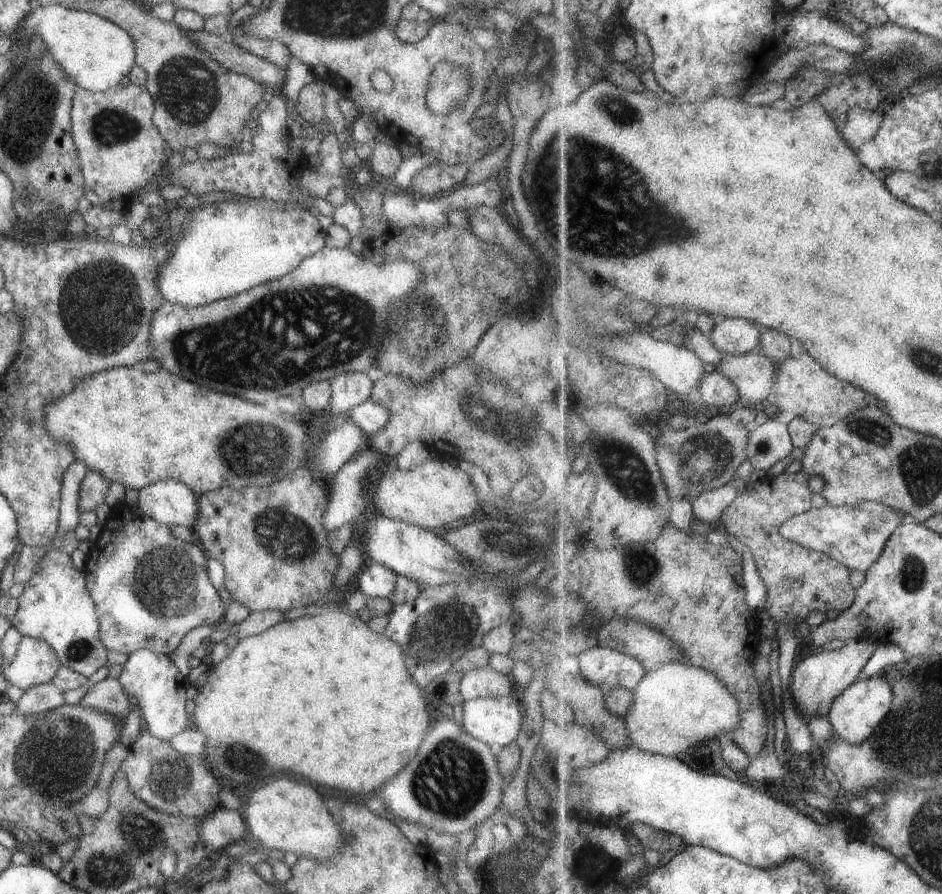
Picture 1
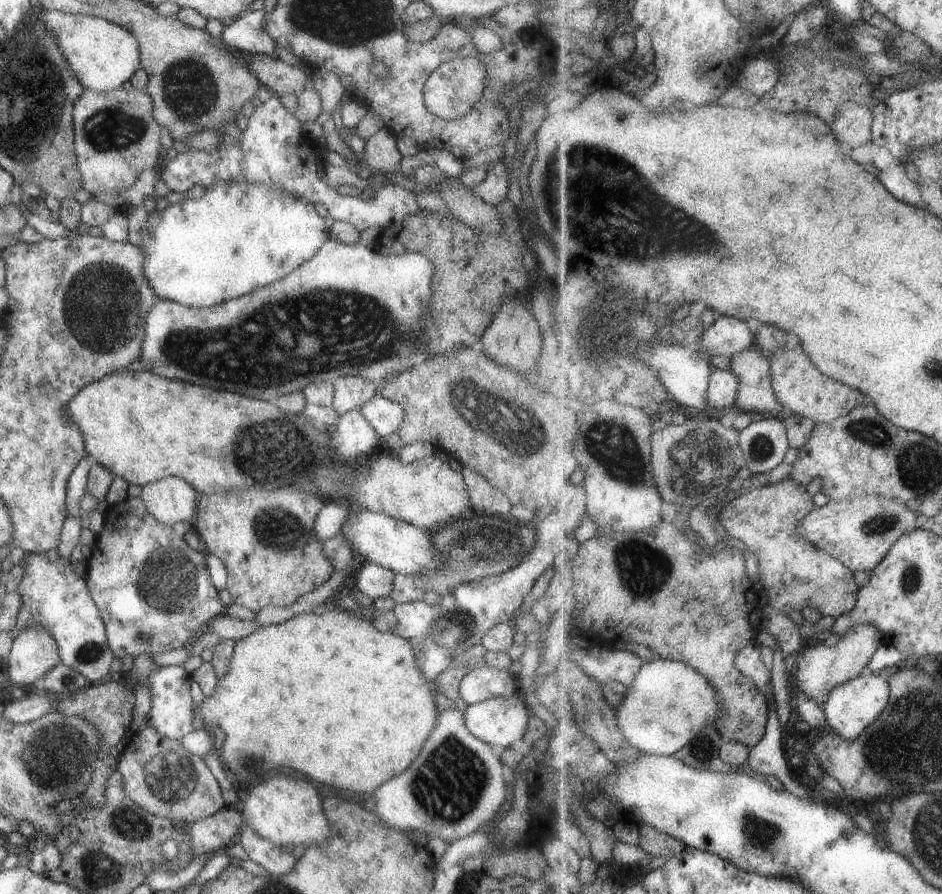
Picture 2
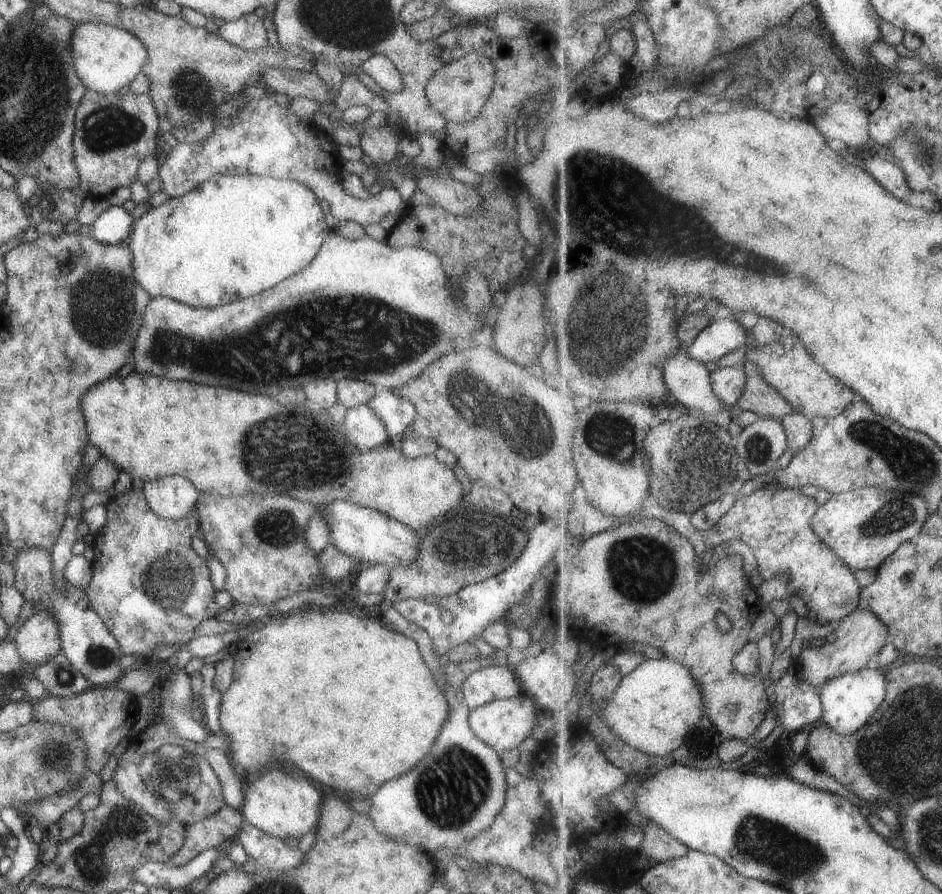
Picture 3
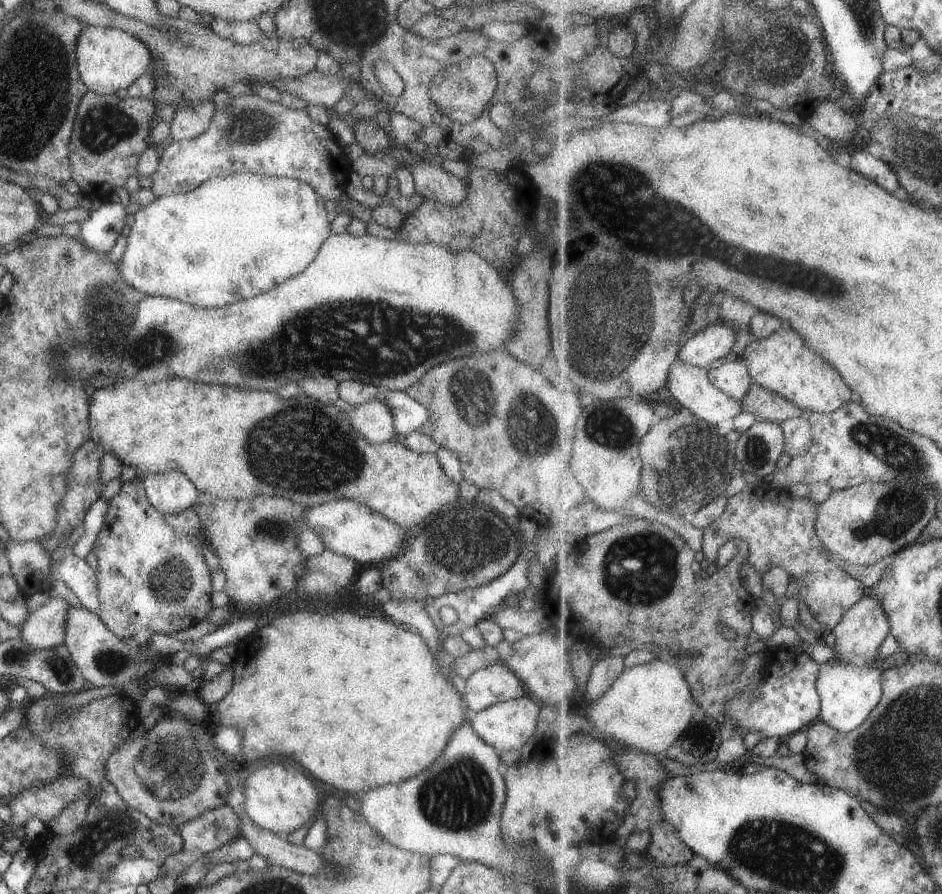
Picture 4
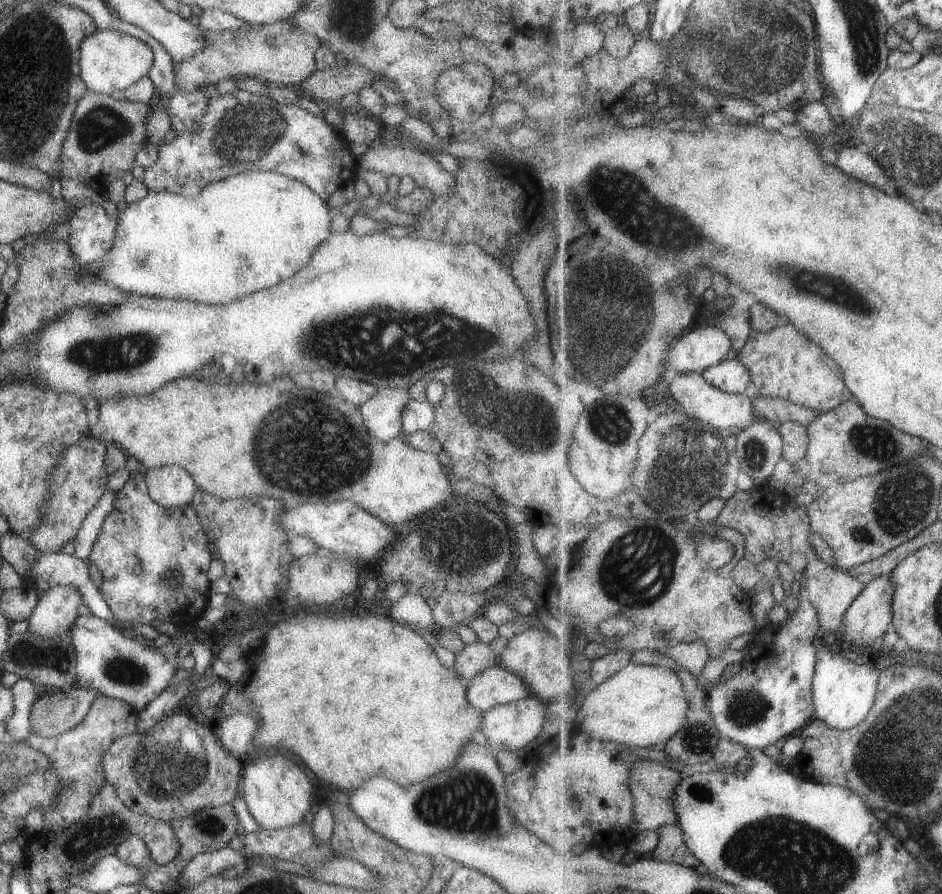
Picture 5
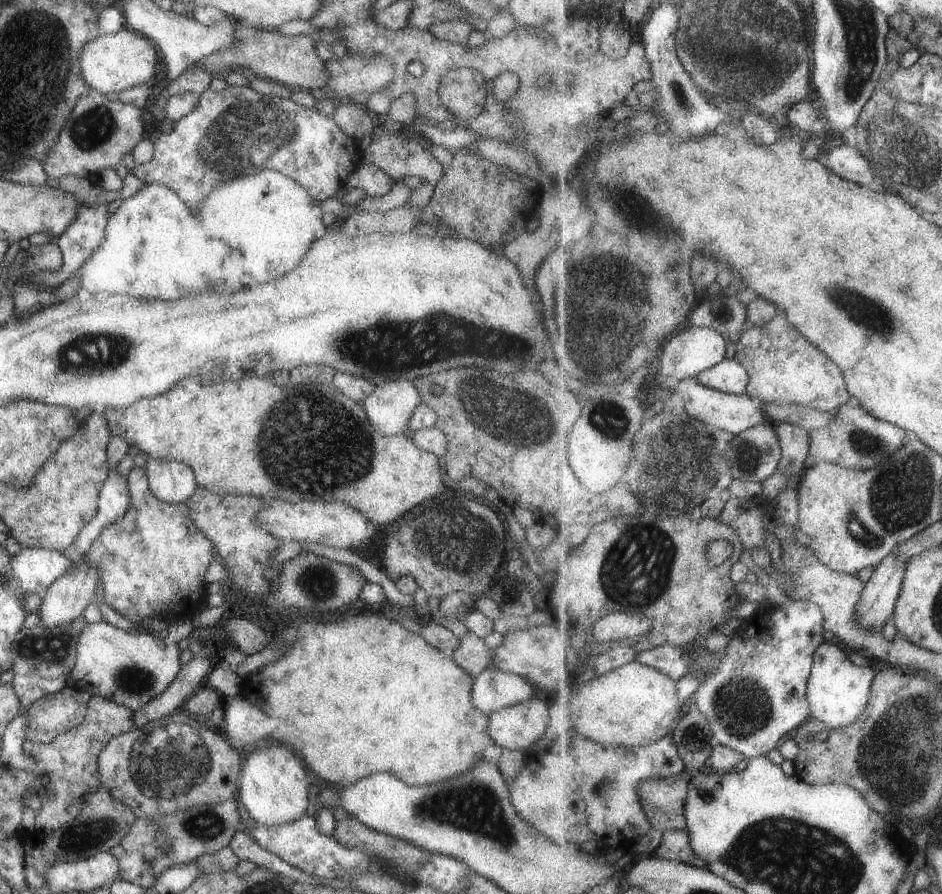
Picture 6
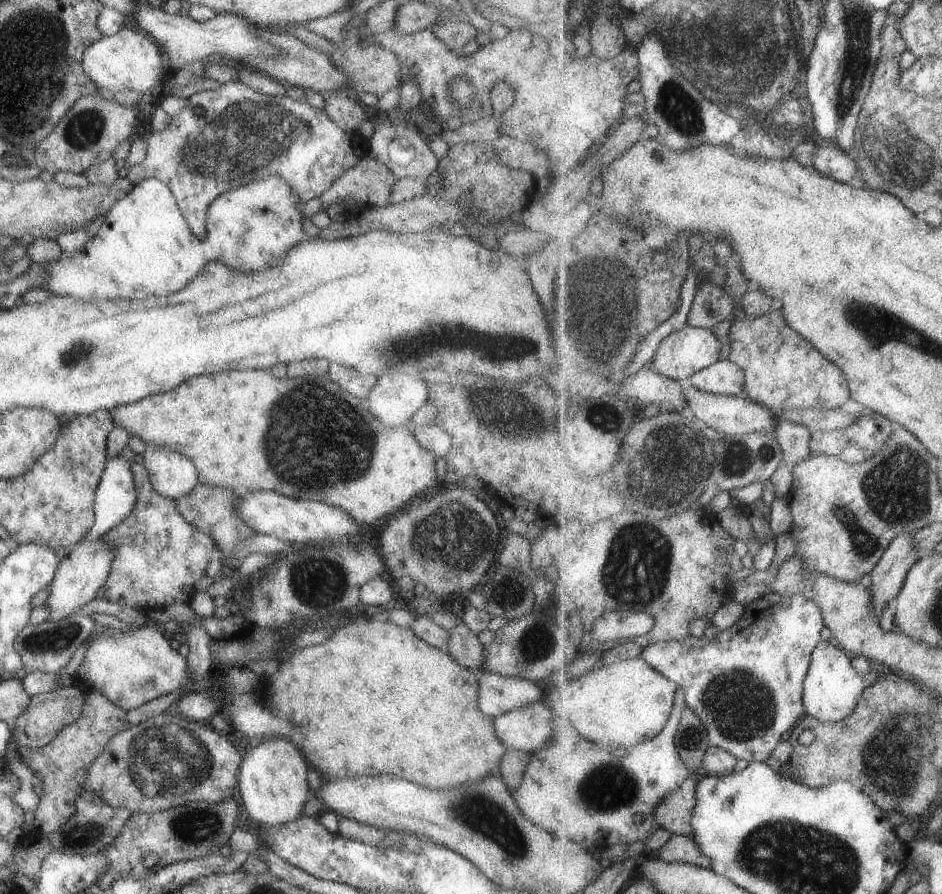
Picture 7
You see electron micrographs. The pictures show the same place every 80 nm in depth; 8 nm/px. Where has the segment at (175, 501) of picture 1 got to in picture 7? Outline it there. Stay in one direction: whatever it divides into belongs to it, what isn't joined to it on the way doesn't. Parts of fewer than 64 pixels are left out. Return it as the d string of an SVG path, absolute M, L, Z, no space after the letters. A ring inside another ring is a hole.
M147 442L142 455L151 487L164 498L182 498L198 484L195 466L177 450Z

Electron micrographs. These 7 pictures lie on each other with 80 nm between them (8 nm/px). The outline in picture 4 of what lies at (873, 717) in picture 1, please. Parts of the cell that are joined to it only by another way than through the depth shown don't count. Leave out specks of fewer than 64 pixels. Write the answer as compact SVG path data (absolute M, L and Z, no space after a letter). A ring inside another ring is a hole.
M832 659L823 663L818 673L818 691L822 698L822 713L819 720L845 734L858 729L882 701L882 673L881 669L867 665L857 667L839 660Z

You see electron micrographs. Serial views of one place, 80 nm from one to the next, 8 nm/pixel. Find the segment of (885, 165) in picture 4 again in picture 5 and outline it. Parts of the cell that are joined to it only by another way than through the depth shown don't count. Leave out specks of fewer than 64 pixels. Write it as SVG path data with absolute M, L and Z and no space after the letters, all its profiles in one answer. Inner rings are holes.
M847 147L837 153L837 166L841 170L847 170L847 174L871 182L875 186L885 186L890 178L887 178L887 171L883 168L882 163L874 156L866 152L862 148Z

